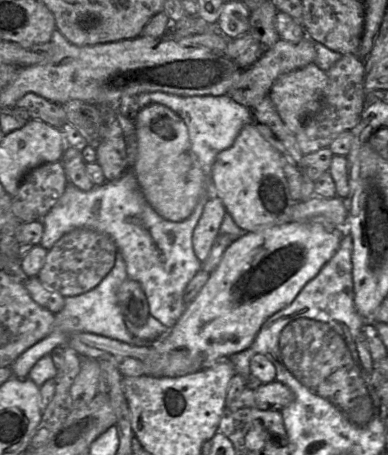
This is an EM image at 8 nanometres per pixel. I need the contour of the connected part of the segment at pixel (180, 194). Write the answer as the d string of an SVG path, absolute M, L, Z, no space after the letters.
M159 103L149 104L138 111L134 142L134 173L146 200L163 219L184 221L193 213L208 187L208 178L191 149L186 124L170 108Z

